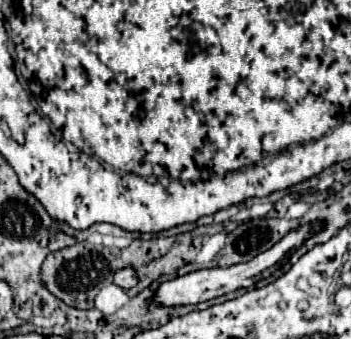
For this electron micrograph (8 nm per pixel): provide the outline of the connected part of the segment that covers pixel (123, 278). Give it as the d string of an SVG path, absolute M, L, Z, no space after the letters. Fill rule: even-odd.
M127 267L127 269L119 269L119 271L115 273L113 283L119 285L119 287L123 287L123 289L131 289L131 287L137 285L137 275L135 275L135 271L129 269L129 267Z

